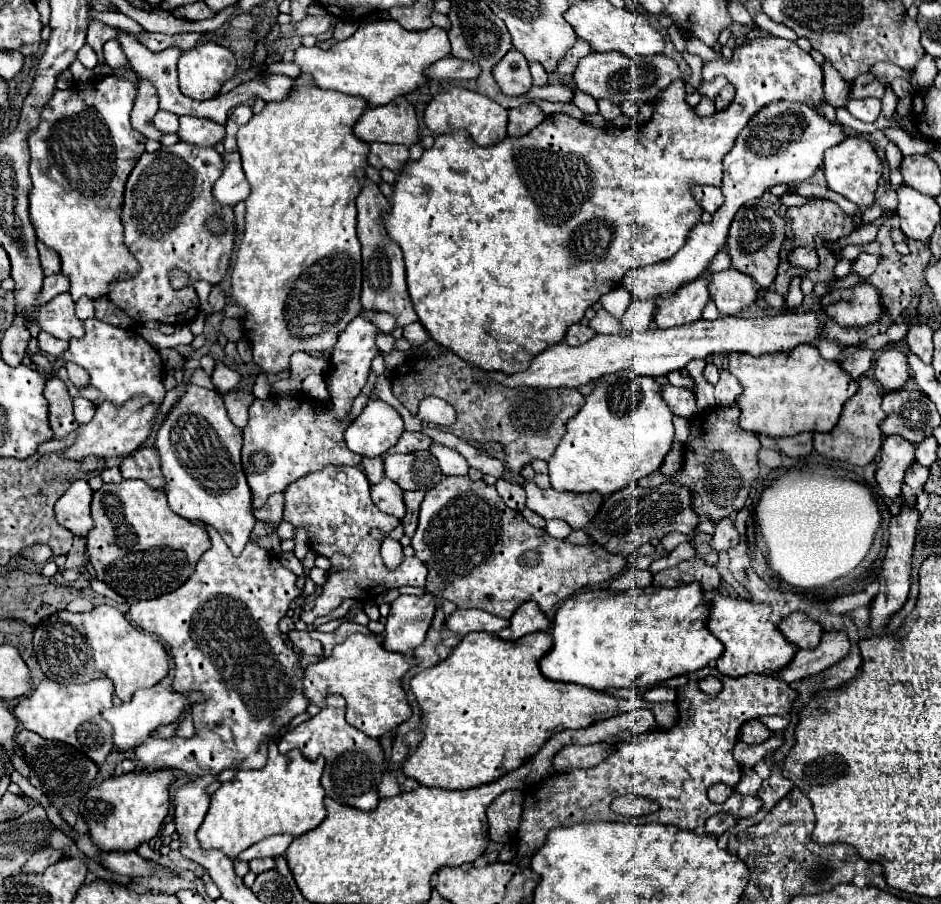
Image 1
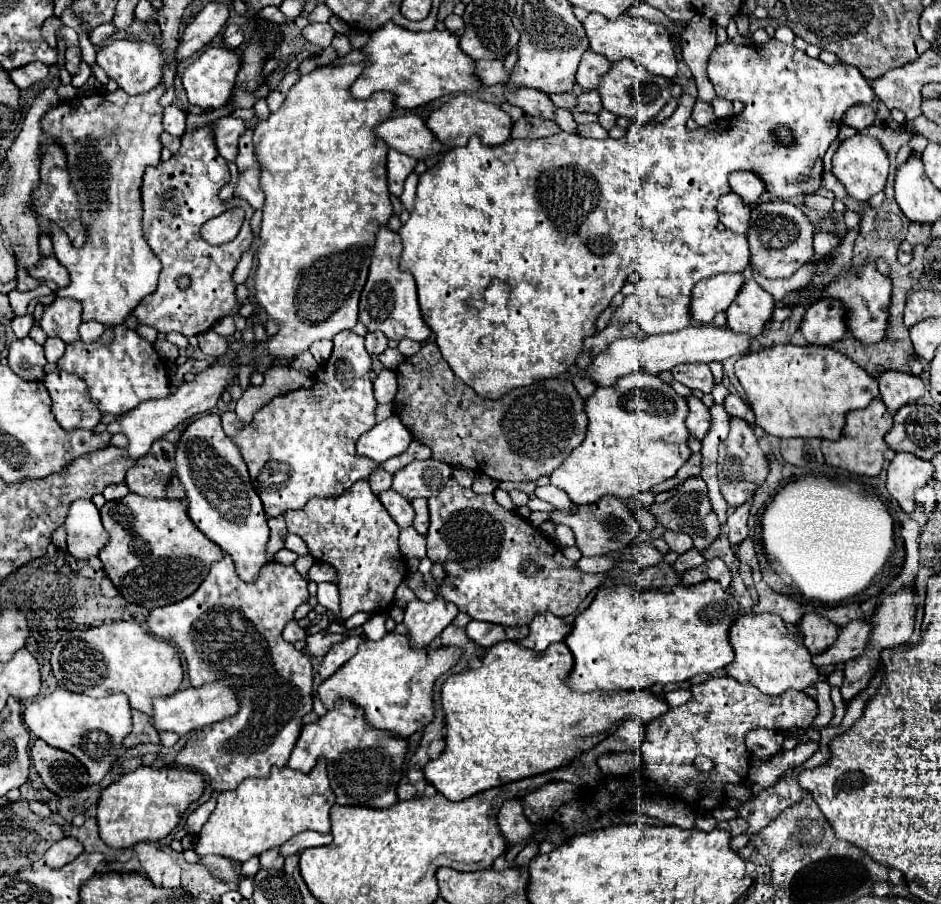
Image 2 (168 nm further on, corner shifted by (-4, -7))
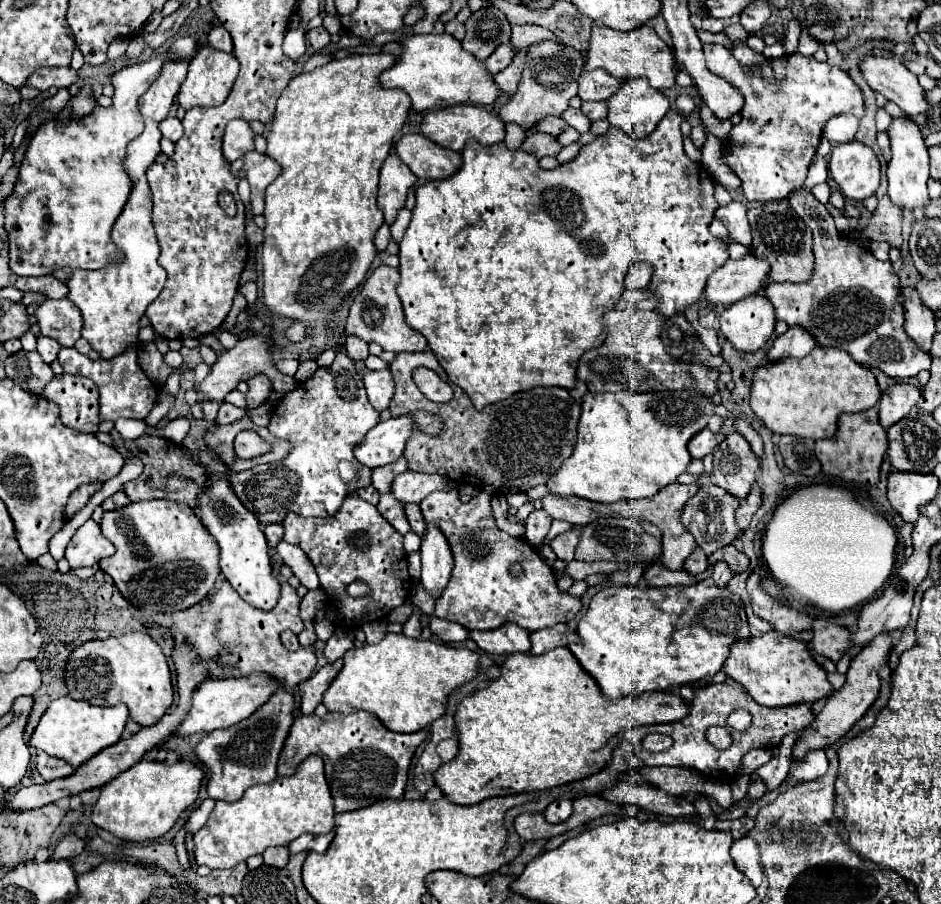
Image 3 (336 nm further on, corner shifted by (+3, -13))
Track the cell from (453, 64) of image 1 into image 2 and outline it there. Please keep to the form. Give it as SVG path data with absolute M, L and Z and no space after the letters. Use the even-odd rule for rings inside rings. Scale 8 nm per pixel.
M487 59L477 63L477 77L483 85L497 85L507 83L507 71L503 71L503 59Z

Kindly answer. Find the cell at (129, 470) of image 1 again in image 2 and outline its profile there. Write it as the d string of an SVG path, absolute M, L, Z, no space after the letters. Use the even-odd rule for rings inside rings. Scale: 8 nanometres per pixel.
M157 439L151 451L129 469L125 483L133 493L145 497L185 499L183 485L175 475L175 445L167 439Z

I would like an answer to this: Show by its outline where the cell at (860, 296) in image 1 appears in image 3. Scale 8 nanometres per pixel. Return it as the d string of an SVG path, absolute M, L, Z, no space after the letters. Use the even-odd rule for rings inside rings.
M794 325L784 335L778 335L772 349L768 351L770 361L786 359L786 357L806 357L816 347L816 339L804 327Z

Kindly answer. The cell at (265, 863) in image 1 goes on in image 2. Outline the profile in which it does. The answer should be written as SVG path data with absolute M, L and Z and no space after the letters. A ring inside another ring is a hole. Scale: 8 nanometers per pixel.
M267 849L261 855L261 867L273 867L273 869L281 869L283 867L283 855L279 855L279 849Z

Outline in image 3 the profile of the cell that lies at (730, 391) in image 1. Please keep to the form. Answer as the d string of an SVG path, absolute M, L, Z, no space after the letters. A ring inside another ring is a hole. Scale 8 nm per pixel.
M734 419L734 429L750 443L752 451L754 451L758 457L764 453L762 439L760 439L760 435L756 433L756 429L750 425L750 421L746 421L746 419Z

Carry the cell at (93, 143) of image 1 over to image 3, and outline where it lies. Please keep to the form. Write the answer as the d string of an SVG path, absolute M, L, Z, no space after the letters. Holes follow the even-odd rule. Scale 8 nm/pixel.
M168 61L168 65L164 65L164 73L160 73L160 77L150 85L150 89L138 101L138 111L144 119L144 131L134 141L128 143L124 157L124 169L130 175L132 191L112 229L112 241L116 249L120 249L124 261L108 263L98 271L72 269L70 279L66 281L70 289L68 299L82 311L84 317L82 337L104 359L116 357L116 353L122 353L130 343L138 341L138 321L144 315L146 307L160 295L166 283L166 271L158 263L160 249L150 221L150 189L146 187L146 169L154 163L156 155L160 155L162 135L158 123L164 117L168 117L174 97L182 81L186 79L186 69L188 61Z

